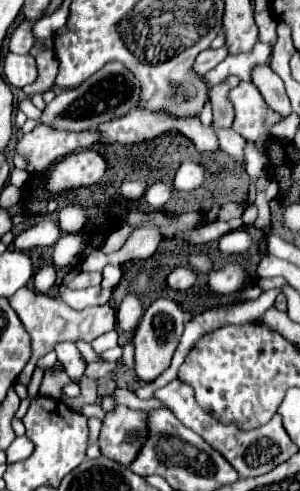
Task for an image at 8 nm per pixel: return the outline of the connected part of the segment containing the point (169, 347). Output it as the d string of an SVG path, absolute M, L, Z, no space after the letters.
M156 299L146 311L144 317L138 323L136 335L134 335L134 357L136 357L136 365L134 371L136 375L150 383L154 381L158 375L162 375L172 361L172 355L180 343L182 331L184 331L184 321L186 321L186 313L172 301L172 299Z

